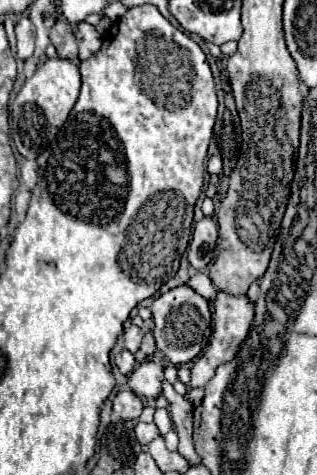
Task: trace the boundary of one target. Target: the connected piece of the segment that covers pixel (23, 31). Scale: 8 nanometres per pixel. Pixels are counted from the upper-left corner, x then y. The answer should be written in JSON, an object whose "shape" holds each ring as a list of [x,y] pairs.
{"shape":[[[22,16],[16,24],[16,48],[18,58],[26,60],[34,54],[34,24],[28,16]]]}

